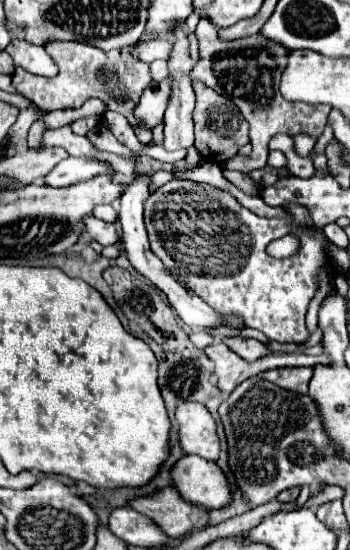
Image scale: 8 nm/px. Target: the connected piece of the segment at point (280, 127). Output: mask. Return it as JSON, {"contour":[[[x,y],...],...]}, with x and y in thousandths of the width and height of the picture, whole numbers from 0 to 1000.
{"contour":[[[577,31],[560,49],[560,67],[571,75],[571,111],[543,129],[549,147],[571,147],[617,169],[651,176],[714,224],[714,260],[720,285],[703,296],[703,311],[743,307],[766,289],[766,260],[789,242],[817,242],[829,249],[851,242],[886,245],[897,256],[920,245],[931,231],[931,209],[949,195],[931,191],[880,191],[880,187],[829,187],[806,180],[794,165],[806,122],[817,122],[811,100],[823,89],[806,82],[771,78],[743,64],[720,64],[703,71],[674,71],[669,78],[629,75],[617,64],[617,49],[594,31]]]}

